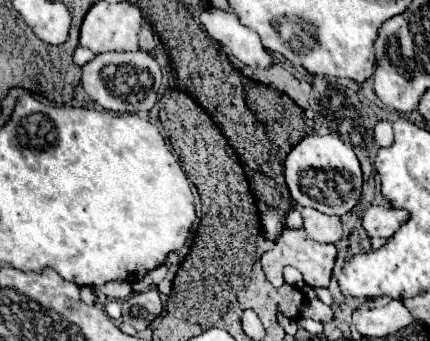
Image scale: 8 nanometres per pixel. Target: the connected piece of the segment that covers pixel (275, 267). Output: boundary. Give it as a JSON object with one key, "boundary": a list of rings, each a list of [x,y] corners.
{"boundary":[[[285,228],[283,234],[277,238],[275,246],[269,252],[265,252],[265,256],[261,258],[261,264],[263,264],[263,272],[265,272],[267,280],[277,288],[283,284],[283,268],[287,264],[295,266],[303,274],[305,282],[315,288],[315,286],[329,286],[331,270],[335,266],[335,256],[337,256],[337,248],[333,244],[319,244],[319,242],[311,240],[303,228],[301,230]]]}

